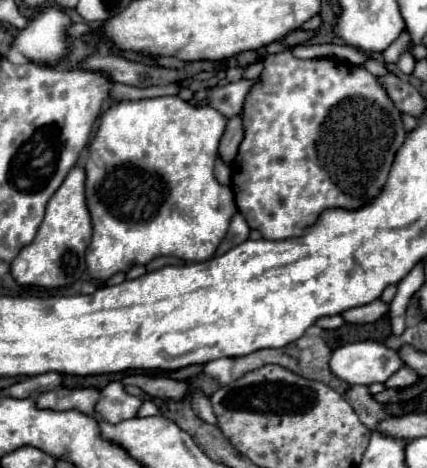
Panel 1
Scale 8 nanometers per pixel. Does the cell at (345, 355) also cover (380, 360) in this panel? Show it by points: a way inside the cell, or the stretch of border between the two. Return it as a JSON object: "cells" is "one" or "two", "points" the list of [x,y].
{"cells":"one","points":[[368,355],[373,363]]}

